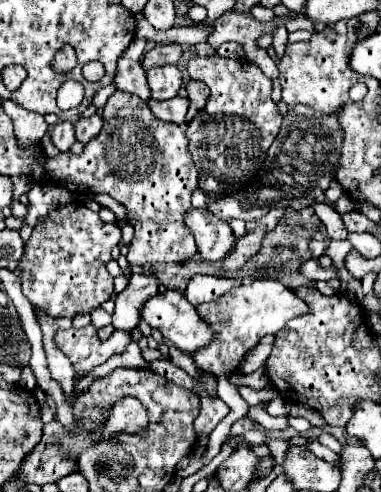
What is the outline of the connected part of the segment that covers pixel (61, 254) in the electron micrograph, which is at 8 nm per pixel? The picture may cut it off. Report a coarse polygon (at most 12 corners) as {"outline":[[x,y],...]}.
{"outline":[[86,205],[54,209],[18,261],[22,293],[50,317],[100,307],[122,229]]}

